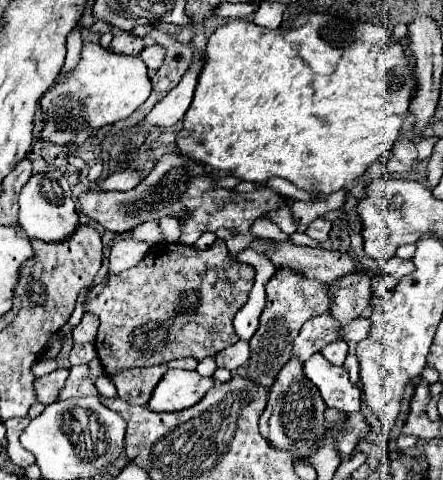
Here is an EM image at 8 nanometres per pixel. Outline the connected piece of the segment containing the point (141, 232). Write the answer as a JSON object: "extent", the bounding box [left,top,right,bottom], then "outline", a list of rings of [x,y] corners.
{"extent":[132,220,164,246],"outline":[[[150,220],[150,222],[146,222],[146,224],[136,226],[136,230],[132,232],[132,238],[142,240],[142,242],[148,242],[150,246],[154,246],[156,242],[162,242],[162,240],[164,240],[162,230],[160,230],[160,226],[158,226],[156,220]]]}

